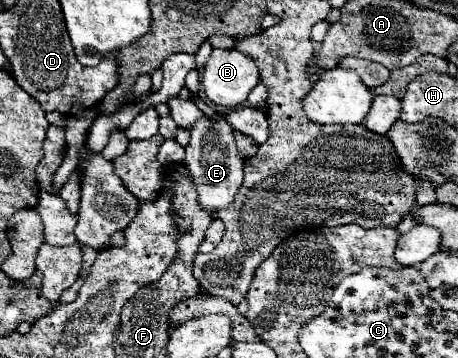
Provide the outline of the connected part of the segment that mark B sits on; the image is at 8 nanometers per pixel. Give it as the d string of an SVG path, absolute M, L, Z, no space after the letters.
M213 49L203 67L203 89L221 107L239 107L257 85L257 65L237 49Z

